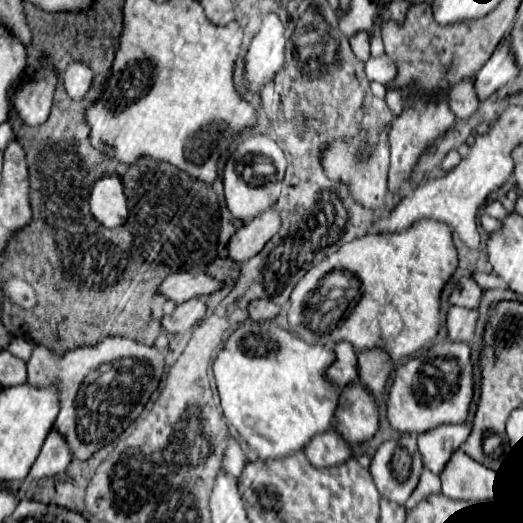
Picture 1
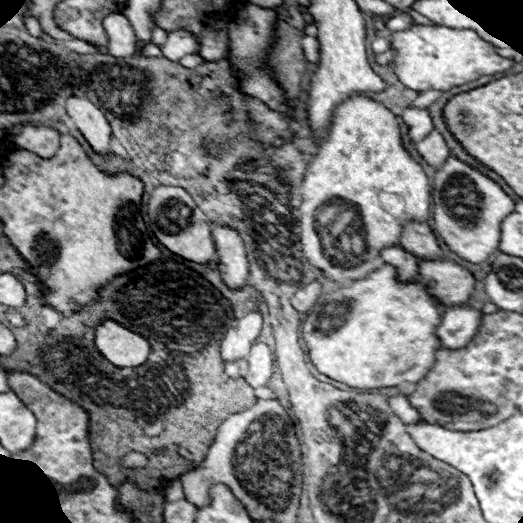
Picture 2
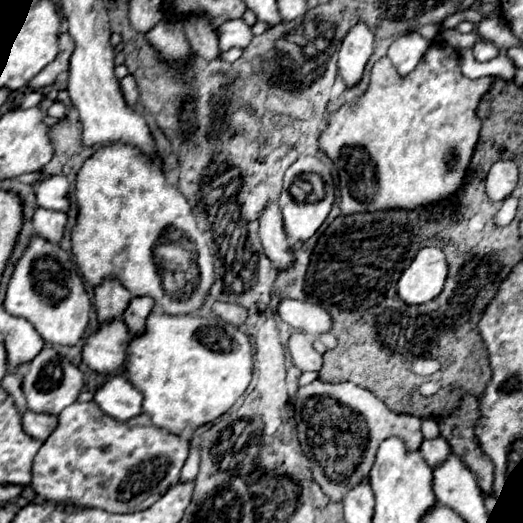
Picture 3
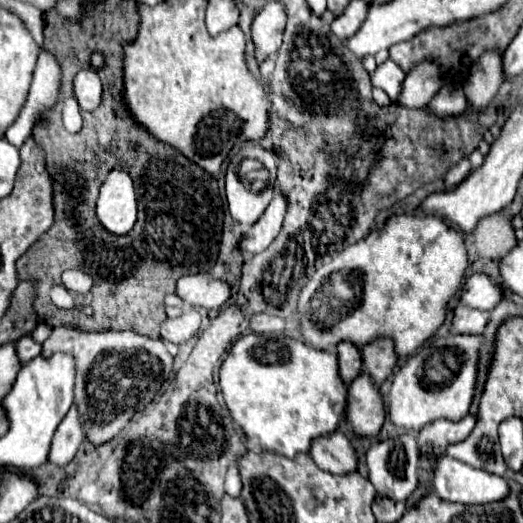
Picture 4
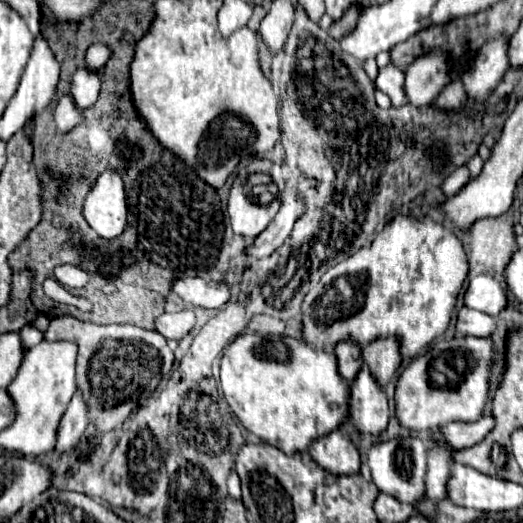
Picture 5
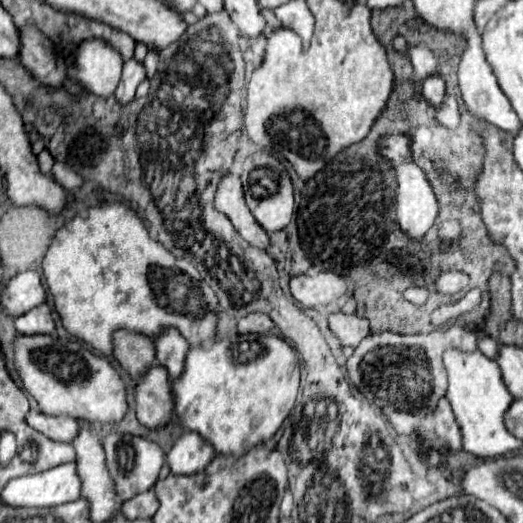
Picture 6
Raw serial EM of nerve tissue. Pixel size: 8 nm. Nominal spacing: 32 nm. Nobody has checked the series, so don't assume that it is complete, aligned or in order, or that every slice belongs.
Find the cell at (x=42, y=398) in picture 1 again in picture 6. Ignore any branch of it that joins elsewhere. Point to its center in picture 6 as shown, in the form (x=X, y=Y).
(x=477, y=398)

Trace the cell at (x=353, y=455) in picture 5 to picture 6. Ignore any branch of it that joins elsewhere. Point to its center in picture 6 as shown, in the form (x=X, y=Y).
(x=190, y=454)

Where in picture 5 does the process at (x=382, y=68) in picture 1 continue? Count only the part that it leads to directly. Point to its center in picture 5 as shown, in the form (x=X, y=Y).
(x=391, y=81)

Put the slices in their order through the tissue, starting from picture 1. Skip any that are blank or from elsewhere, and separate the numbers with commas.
1, 2, 3, 4, 5, 6

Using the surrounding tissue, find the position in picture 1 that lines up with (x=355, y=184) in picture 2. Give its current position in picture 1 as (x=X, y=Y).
(x=380, y=279)

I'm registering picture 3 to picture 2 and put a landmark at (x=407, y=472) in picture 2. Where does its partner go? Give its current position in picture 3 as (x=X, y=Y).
(x=214, y=514)

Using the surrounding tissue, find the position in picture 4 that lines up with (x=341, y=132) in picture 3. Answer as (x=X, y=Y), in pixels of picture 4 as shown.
(x=244, y=109)

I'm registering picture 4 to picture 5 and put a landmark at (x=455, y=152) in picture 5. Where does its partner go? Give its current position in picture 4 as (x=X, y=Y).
(x=455, y=150)

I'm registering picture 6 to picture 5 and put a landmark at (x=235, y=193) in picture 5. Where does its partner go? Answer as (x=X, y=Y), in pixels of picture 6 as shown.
(x=288, y=184)

